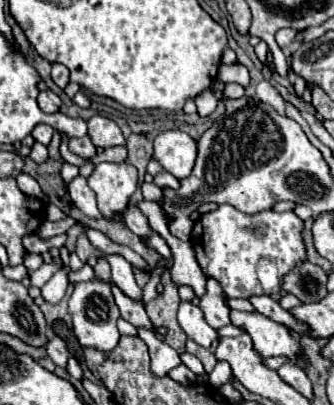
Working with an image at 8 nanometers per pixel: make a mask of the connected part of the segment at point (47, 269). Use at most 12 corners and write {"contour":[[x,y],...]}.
{"contour":[[54,258],[30,272],[30,286],[38,288],[57,272],[63,263]]}

